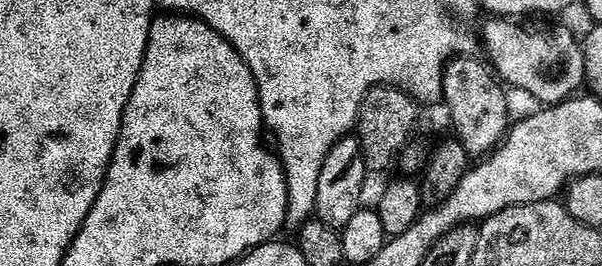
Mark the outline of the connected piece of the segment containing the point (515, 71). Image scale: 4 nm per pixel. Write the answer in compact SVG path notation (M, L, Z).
M490 18L487 19L487 24L482 28L482 44L486 47L485 59L488 61L489 67L493 69L496 73L498 80L501 81L503 85L509 86L511 88L519 88L520 90L528 90L533 97L538 98L539 102L543 106L553 106L556 104L561 104L563 100L569 100L575 95L586 83L586 63L584 62L584 54L582 53L582 46L579 37L574 37L572 33L566 28L525 28L525 23L515 22L510 18Z

